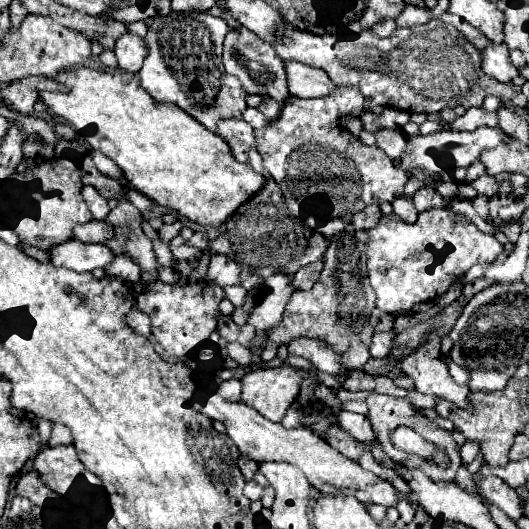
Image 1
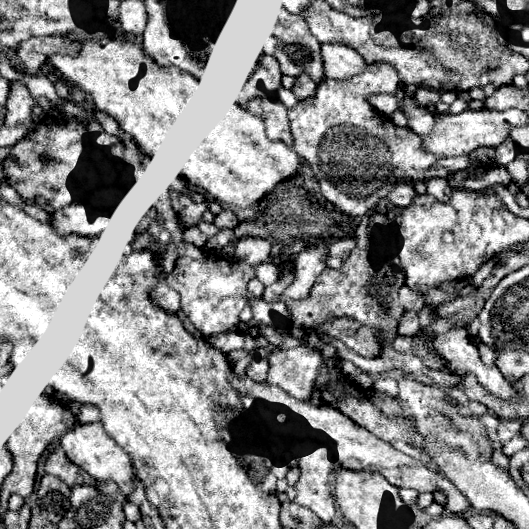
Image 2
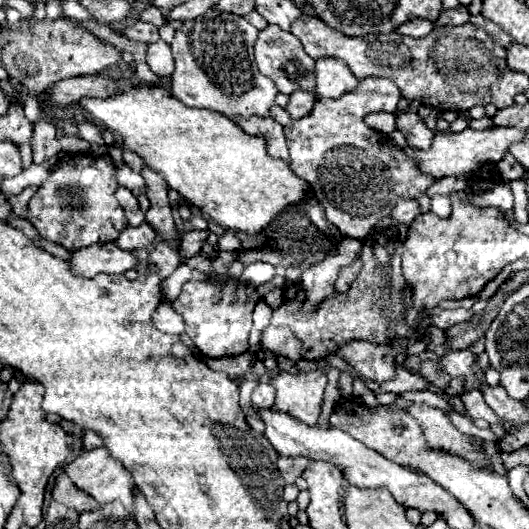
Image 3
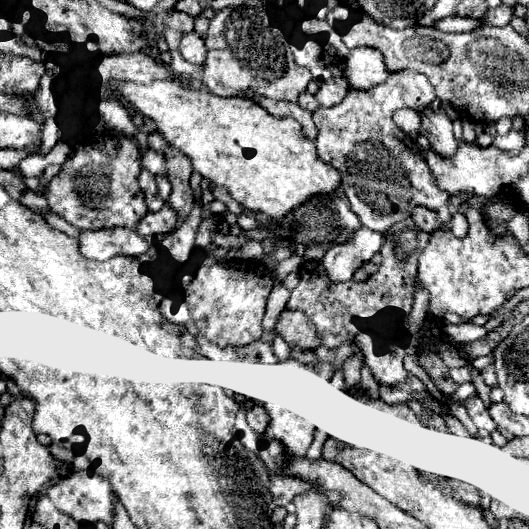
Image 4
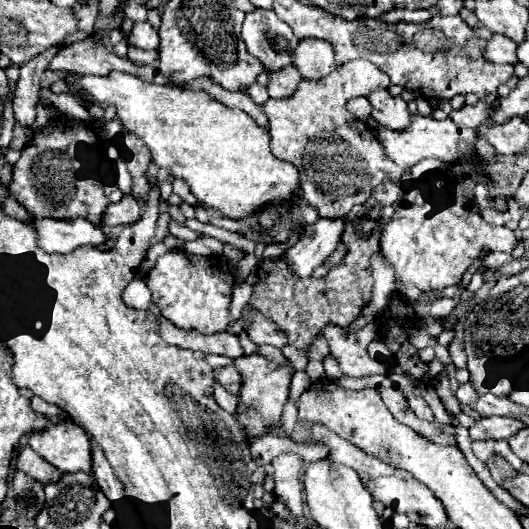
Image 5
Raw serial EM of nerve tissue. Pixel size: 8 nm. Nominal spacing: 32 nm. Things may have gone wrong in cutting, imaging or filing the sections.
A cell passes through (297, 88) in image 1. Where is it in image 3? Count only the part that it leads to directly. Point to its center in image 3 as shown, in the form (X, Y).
(333, 78)

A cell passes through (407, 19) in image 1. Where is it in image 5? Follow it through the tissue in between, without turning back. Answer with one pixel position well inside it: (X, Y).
(450, 6)

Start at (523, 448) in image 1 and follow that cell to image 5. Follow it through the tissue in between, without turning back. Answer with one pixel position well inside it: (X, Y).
(528, 445)

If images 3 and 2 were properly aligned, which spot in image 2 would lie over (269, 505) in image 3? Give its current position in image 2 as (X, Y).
(259, 482)

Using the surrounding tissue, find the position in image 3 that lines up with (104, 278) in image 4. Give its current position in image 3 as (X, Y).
(91, 298)

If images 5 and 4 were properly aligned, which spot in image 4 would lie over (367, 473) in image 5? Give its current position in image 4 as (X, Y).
(386, 522)

